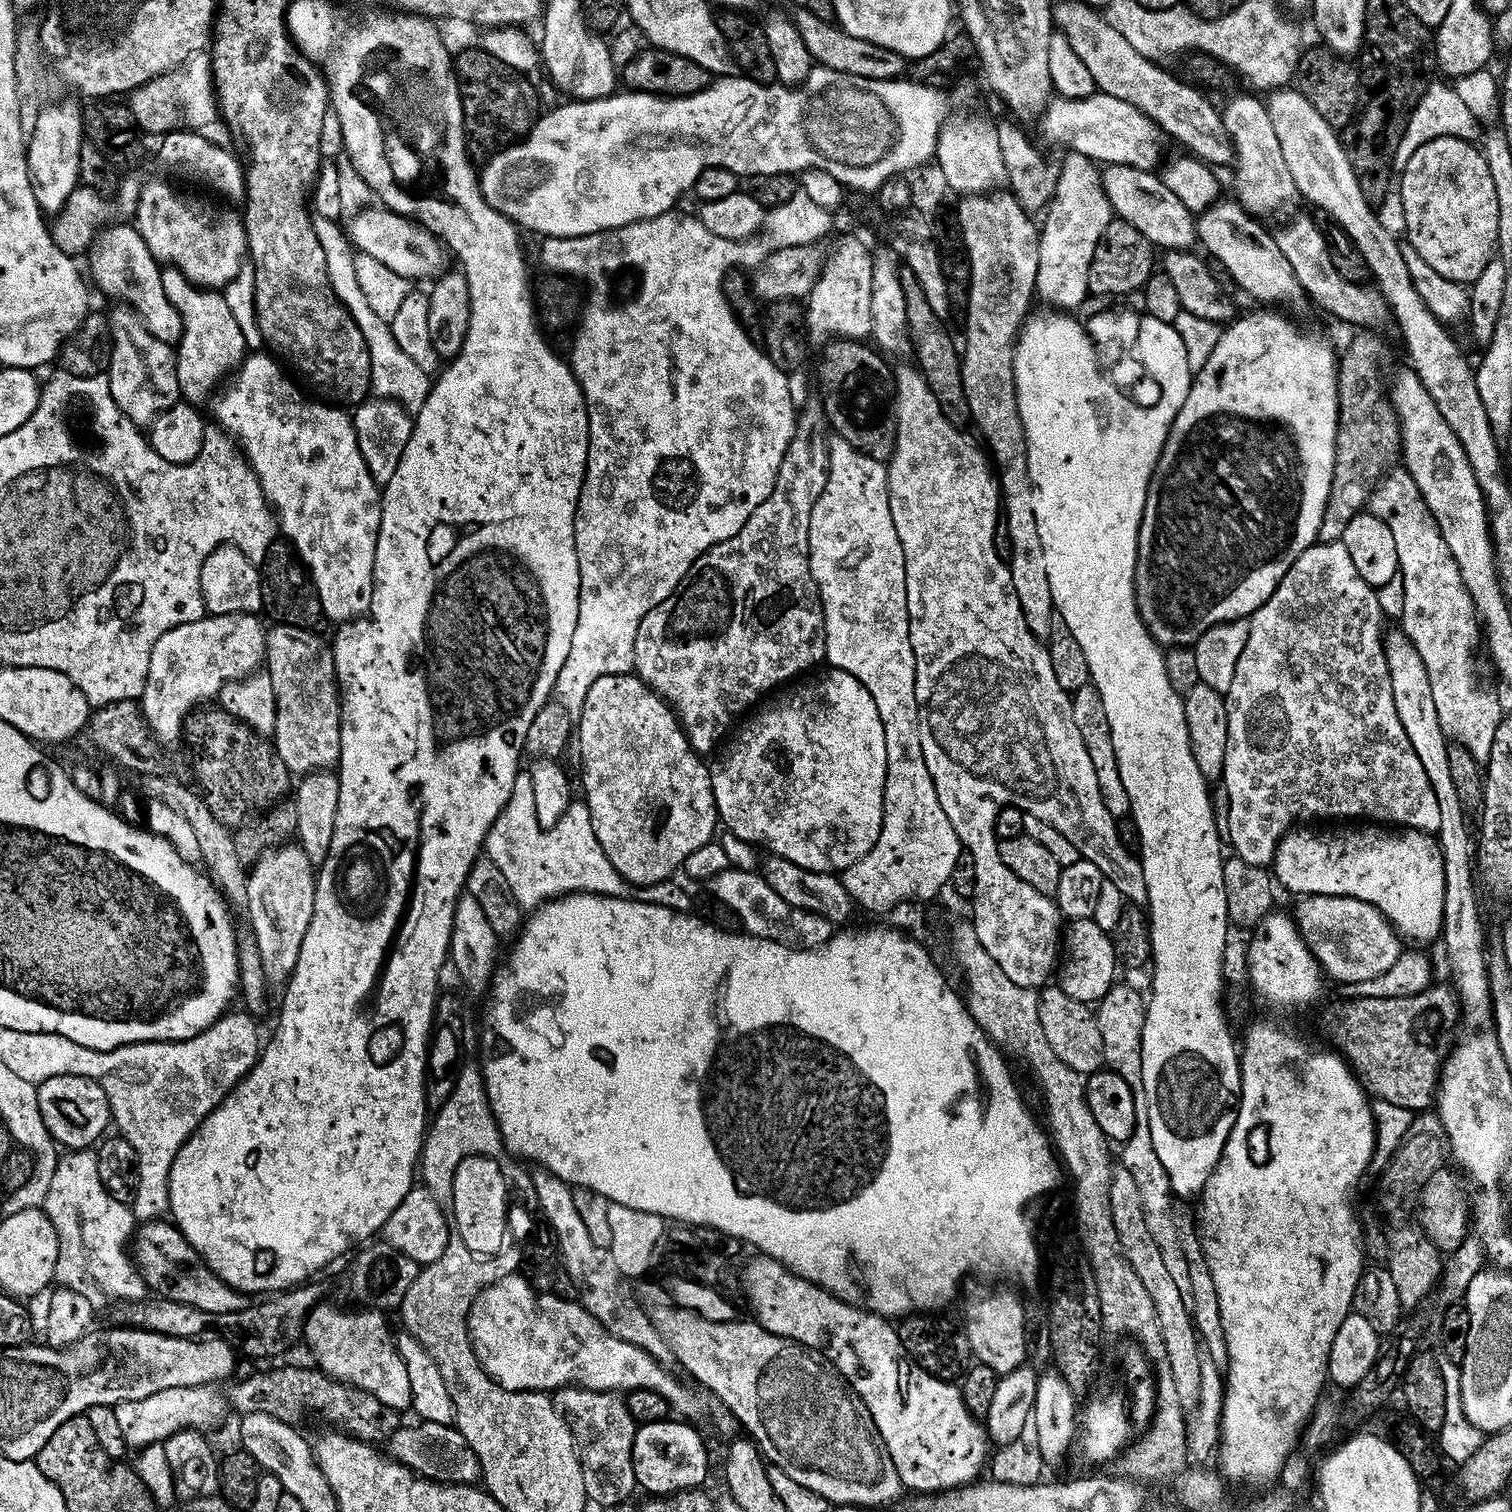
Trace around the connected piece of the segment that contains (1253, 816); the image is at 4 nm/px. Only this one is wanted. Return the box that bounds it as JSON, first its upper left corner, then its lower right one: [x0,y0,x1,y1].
[1222,542,1438,868]

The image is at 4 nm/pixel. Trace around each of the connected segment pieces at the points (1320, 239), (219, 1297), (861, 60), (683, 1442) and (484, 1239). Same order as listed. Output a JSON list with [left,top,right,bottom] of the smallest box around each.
[[1275,216,1390,330],[132,1220,248,1313],[792,6,907,80],[634,1418,708,1496],[452,1156,509,1258]]

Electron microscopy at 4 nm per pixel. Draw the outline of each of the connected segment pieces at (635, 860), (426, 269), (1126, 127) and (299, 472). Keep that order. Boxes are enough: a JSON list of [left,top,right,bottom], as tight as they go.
[[578,672,718,886],[345,207,448,280],[1041,91,1166,171],[212,350,382,622]]

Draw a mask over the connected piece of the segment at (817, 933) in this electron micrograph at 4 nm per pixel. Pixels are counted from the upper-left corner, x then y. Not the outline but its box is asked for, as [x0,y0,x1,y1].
[706,866,834,948]

